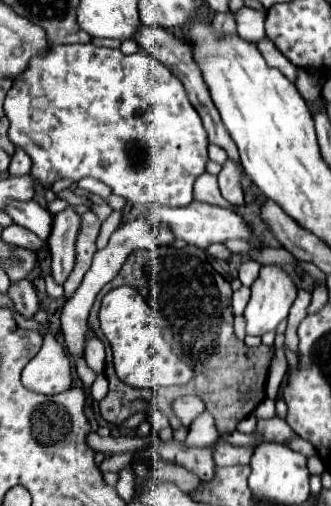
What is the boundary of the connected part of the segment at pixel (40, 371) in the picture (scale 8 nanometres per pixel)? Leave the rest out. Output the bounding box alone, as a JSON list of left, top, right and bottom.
[21,311,71,394]

